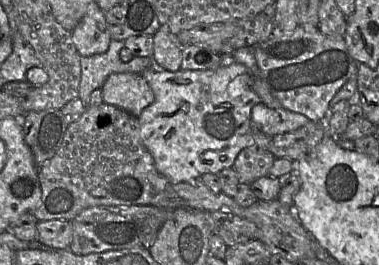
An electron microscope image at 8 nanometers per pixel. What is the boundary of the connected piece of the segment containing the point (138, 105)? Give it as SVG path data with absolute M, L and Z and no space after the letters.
M111 74L101 88L103 103L138 117L154 101L154 94L142 74Z

